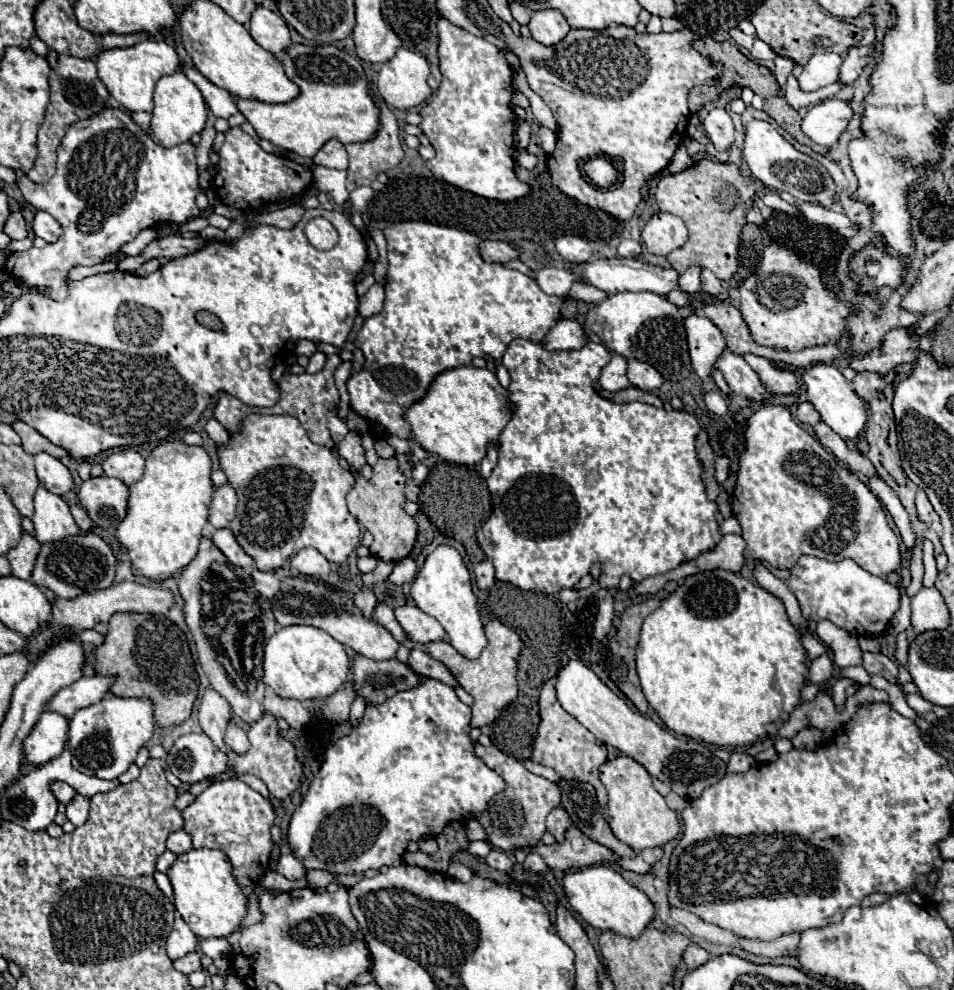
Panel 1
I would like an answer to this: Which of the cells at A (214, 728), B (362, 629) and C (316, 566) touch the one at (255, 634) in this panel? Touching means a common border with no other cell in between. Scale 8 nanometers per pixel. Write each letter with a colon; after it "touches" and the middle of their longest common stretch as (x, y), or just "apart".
A: touches (223, 697)
B: touches (273, 613)
C: apart

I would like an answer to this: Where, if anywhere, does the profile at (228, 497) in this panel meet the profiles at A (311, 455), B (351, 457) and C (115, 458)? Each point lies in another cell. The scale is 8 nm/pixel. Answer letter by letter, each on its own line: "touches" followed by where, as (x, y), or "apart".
A: touches (237, 504)
B: apart
C: apart

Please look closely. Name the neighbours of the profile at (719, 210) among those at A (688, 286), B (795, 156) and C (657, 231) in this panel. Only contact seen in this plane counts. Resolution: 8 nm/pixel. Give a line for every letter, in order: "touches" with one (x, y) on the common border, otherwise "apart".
A: touches (691, 265)
B: touches (758, 180)
C: touches (683, 223)

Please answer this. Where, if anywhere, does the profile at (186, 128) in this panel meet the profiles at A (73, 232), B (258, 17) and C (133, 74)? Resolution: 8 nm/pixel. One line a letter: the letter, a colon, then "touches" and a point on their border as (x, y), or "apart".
A: touches (162, 145)
B: apart
C: touches (155, 86)

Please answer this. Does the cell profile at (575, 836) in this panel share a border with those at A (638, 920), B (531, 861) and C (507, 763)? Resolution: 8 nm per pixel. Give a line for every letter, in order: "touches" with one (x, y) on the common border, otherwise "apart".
A: touches (592, 865)
B: touches (542, 858)
C: touches (530, 844)

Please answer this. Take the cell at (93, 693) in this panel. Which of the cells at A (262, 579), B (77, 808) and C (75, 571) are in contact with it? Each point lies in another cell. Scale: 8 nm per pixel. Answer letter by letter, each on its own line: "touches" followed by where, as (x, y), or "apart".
A: apart
B: apart
C: apart

